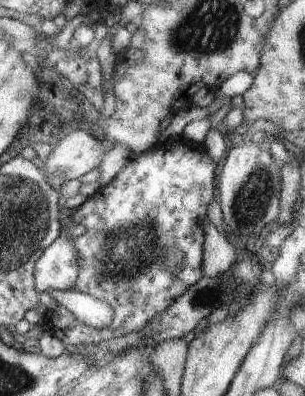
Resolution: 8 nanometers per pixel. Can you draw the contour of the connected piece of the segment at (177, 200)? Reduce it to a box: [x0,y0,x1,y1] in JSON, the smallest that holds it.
[44,134,218,349]

